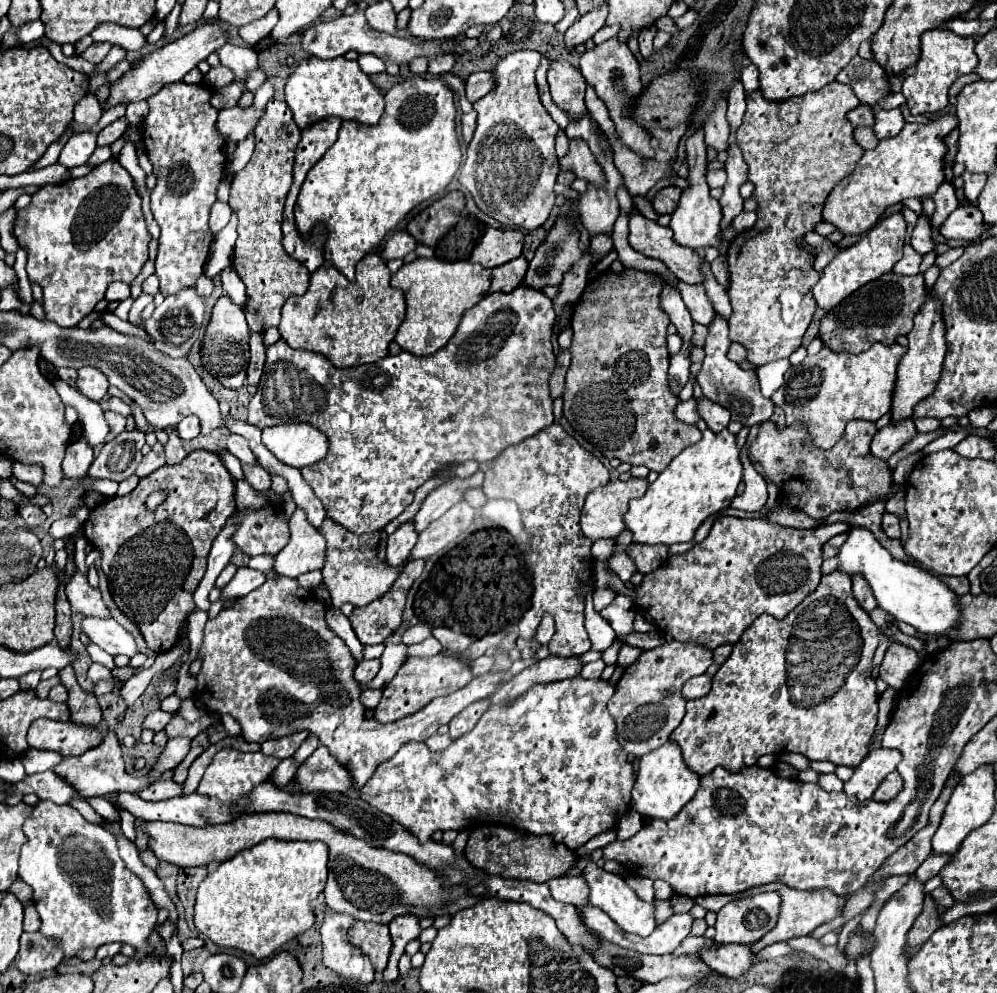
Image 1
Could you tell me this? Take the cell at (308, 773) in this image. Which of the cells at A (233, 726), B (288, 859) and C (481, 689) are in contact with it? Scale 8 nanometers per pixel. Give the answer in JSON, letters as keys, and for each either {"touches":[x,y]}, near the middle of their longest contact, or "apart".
{"A":"apart","B":"apart","C":{"touches":[340,765]}}

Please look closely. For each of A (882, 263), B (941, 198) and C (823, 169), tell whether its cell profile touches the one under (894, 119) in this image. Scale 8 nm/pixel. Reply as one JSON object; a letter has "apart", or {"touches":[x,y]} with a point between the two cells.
{"A":"apart","B":"apart","C":"apart"}

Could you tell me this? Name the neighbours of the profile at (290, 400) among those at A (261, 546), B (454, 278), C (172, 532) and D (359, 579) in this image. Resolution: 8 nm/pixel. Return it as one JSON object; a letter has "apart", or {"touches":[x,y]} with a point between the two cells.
{"A":"apart","B":{"touches":[459,321]},"C":"apart","D":{"touches":[349,529]}}

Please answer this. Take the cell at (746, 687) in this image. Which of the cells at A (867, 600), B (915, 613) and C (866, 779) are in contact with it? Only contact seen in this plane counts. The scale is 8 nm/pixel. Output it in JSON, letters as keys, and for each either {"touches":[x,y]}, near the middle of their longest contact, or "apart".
{"A":{"touches":[856,599]},"B":{"touches":[844,574]},"C":{"touches":[863,759]}}

